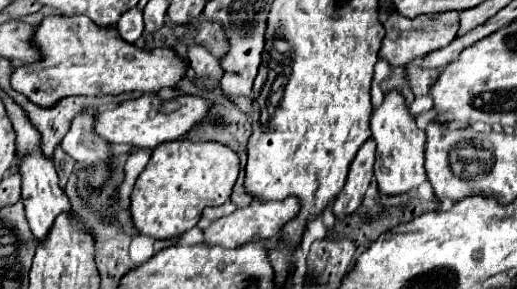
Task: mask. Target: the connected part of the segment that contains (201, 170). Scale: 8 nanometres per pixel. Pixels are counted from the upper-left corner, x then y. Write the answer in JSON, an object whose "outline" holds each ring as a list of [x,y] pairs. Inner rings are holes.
{"outline":[[[174,140],[168,144],[160,144],[152,150],[148,166],[140,172],[134,192],[132,192],[132,204],[130,204],[130,214],[134,228],[150,238],[156,240],[168,240],[184,234],[186,230],[194,228],[202,216],[202,210],[206,206],[220,206],[224,204],[230,194],[232,186],[238,178],[240,172],[240,160],[236,152],[224,144],[218,142],[190,142],[190,140]]]}

